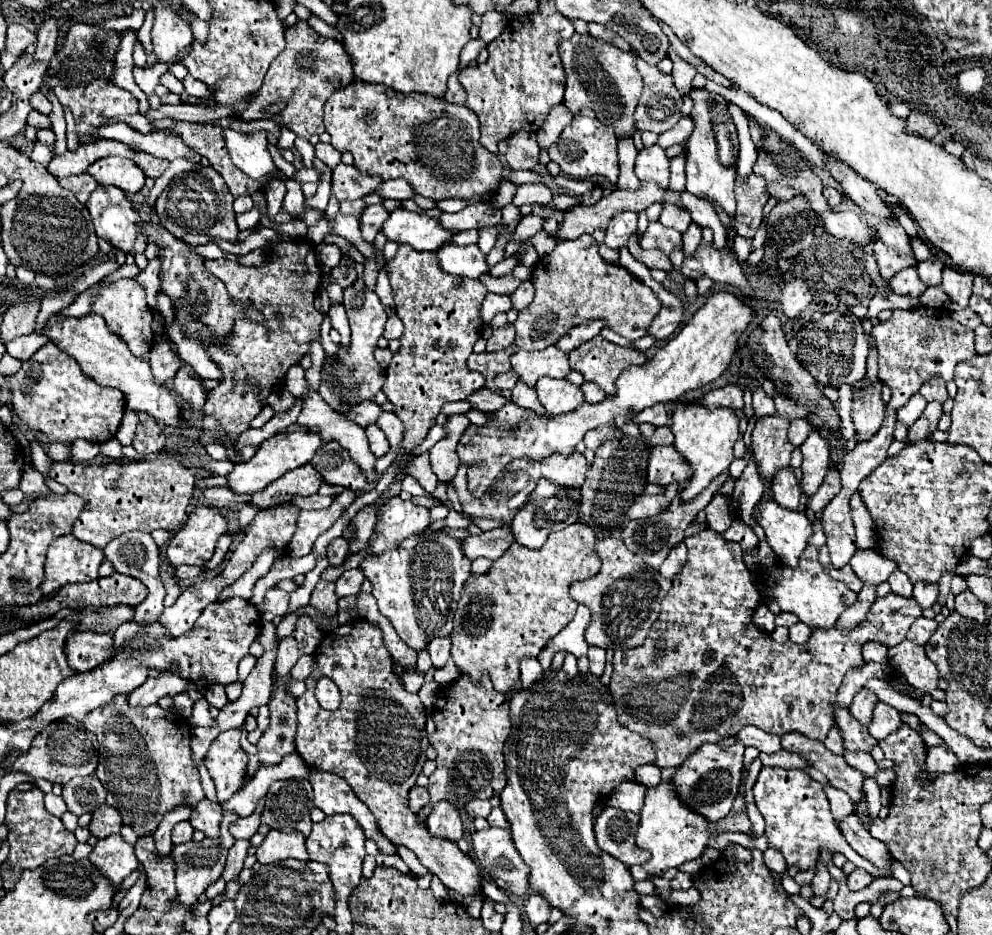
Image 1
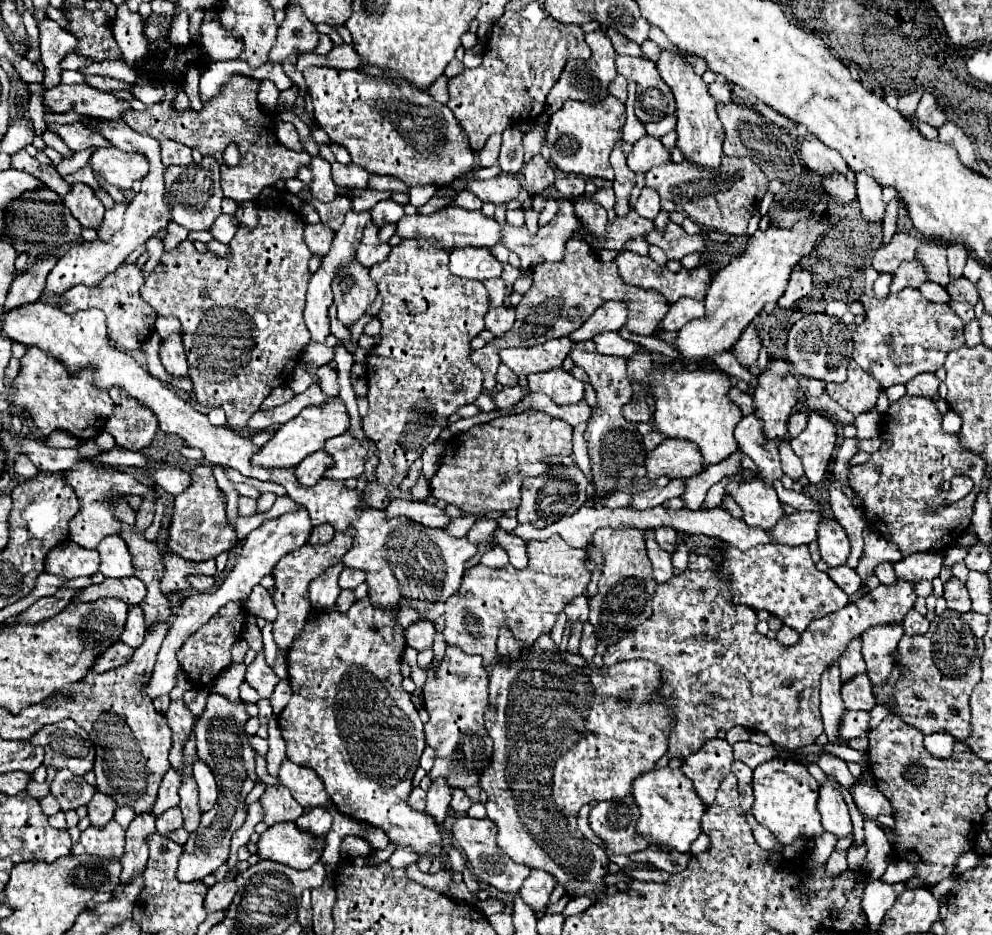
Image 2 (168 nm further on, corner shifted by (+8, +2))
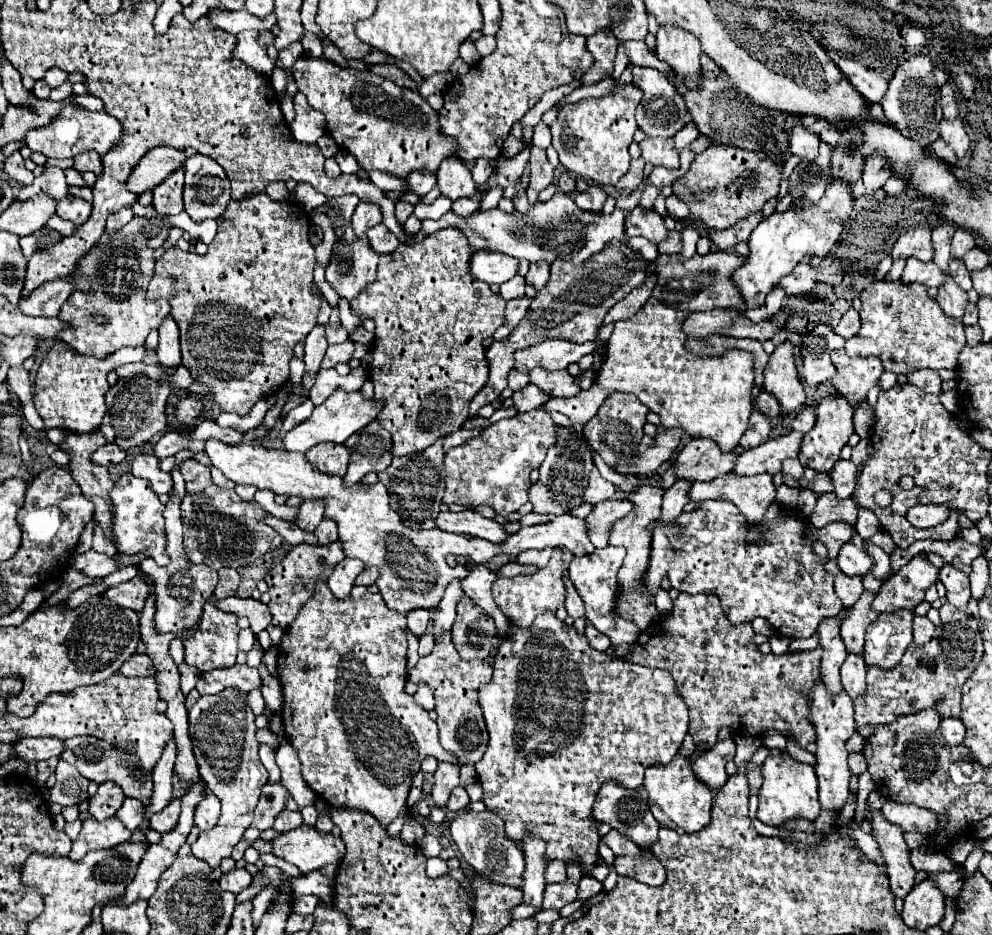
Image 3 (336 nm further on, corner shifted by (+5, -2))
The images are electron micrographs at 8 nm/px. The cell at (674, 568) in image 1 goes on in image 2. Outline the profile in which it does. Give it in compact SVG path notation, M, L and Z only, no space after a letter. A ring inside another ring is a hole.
M659 526L655 528L655 538L659 542L659 546L663 550L667 550L669 554L673 554L675 550L675 538L677 538L677 530L671 528L671 526Z

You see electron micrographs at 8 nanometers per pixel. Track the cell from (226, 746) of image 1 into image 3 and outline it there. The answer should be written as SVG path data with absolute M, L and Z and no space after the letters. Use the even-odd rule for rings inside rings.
M208 788L204 792L206 794L202 796L200 804L196 806L194 822L200 830L210 830L218 822L218 798L214 798L214 794L210 794Z

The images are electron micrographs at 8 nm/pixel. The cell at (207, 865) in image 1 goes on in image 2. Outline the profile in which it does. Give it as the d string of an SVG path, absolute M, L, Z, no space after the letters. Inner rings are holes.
M209 694L203 714L195 720L195 748L197 758L203 760L217 780L217 804L203 814L203 826L197 828L197 834L191 832L189 840L185 842L185 852L179 858L179 882L193 882L203 880L207 874L213 874L221 864L229 858L229 844L231 834L245 822L247 810L245 810L245 798L253 790L257 782L255 774L255 750L251 746L249 736L245 734L245 724L249 716L231 716L243 714L239 712L239 706L243 710L243 704L233 706L225 696L221 694Z

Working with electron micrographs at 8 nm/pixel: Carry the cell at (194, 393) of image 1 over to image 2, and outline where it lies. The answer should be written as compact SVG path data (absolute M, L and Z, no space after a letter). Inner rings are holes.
M171 334L167 338L161 338L161 348L159 348L159 358L165 366L165 370L173 376L187 376L187 358L183 354L181 346L181 336Z

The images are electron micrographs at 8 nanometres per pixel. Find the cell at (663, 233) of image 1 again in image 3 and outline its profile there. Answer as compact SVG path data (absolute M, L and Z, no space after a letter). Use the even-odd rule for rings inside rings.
M556 192L548 202L536 202L532 206L532 216L522 212L506 214L500 208L492 210L476 210L466 218L456 216L454 212L446 212L440 220L422 220L422 230L432 234L442 228L458 228L466 234L470 248L500 252L512 258L524 258L532 264L536 262L554 262L566 260L574 264L582 264L592 254L604 250L610 240L624 240L626 238L626 212L614 210L612 214L594 214L584 212L576 206L572 196L564 192ZM566 244L566 248L564 248Z

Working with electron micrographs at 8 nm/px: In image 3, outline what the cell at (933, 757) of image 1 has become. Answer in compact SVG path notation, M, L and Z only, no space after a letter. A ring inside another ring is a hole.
M944 718L940 724L942 730L942 738L946 740L948 746L958 746L964 740L964 726L962 720L958 718Z

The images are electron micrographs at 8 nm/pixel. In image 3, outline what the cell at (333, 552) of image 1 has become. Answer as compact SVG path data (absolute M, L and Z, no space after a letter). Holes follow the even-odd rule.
M322 520L318 524L318 530L314 530L314 536L318 538L320 544L330 544L334 540L338 540L338 532L336 532L336 524L332 520Z

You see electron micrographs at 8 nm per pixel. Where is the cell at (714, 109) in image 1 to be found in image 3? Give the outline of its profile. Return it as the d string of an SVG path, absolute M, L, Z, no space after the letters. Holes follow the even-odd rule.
M660 26L656 40L656 56L658 60L668 62L672 68L670 76L680 78L688 90L700 90L702 50L698 38L676 26Z

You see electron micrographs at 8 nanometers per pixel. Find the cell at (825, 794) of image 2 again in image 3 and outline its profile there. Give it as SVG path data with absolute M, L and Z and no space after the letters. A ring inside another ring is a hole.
M820 682L812 694L810 694L810 706L812 706L812 716L810 720L814 722L816 728L816 776L818 776L818 786L820 786L820 806L822 810L830 812L832 816L838 816L840 810L844 808L844 804L848 802L850 796L850 768L846 764L848 758L848 750L846 750L846 740L856 732L856 722L854 722L854 708L852 708L852 700L848 694L844 694L844 690L836 696L830 696L824 688L824 684Z

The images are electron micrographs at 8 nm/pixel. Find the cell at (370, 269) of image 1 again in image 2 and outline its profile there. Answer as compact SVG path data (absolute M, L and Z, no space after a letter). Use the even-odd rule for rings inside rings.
M369 222L365 226L365 234L359 242L357 248L357 258L363 266L373 266L377 262L383 262L389 256L391 246L387 242L379 240L379 226L375 226L373 222Z

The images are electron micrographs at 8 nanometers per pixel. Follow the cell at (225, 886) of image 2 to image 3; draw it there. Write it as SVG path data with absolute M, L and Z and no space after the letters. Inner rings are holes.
M234 868L232 872L222 874L222 878L220 878L218 884L220 884L222 890L232 892L232 894L238 894L238 892L242 892L244 888L248 888L248 886L252 884L252 876L250 876L244 868L242 868L242 870Z

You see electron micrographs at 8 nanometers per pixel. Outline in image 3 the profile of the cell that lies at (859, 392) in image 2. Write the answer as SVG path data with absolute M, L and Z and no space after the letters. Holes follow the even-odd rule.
M834 350L832 362L838 368L832 386L850 402L850 406L864 404L868 390L880 382L884 372L878 358L850 358L844 350Z

